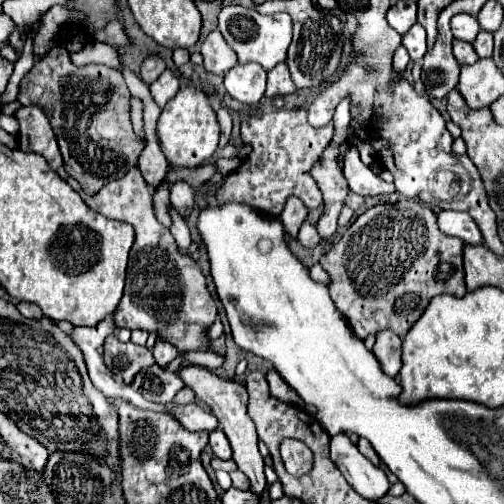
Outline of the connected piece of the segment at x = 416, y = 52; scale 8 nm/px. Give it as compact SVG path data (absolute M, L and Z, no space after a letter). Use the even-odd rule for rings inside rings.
M415 24L405 36L403 36L403 46L407 48L411 60L421 60L425 50L427 50L427 38L425 38L425 28Z

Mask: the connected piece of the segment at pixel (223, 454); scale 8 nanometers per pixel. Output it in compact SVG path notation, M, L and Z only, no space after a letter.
M221 428L209 432L209 446L217 458L221 458L221 460L231 458L231 444L229 444L229 440Z

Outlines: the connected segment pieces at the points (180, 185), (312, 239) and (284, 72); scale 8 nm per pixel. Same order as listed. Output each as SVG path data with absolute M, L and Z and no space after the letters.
M179 180L171 186L171 204L183 218L189 214L193 206L193 188L185 180Z
M309 220L303 222L303 226L301 226L297 238L299 238L299 242L301 242L303 246L307 246L307 248L315 248L315 246L319 244L319 240L321 240L321 236L317 234L315 224L311 224Z
M281 62L269 72L265 96L275 98L275 96L287 96L287 94L293 94L293 92L295 92L295 84L291 80L289 68L285 66L285 62Z

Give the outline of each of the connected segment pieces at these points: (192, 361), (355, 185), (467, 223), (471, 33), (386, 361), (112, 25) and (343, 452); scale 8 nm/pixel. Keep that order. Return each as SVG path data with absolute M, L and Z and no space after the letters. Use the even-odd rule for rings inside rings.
M199 350L177 356L163 369L177 373L181 366L195 365L215 371L222 366L224 361L224 355L218 355L212 351Z
M349 142L349 152L345 154L343 160L343 172L345 178L349 182L349 188L355 194L361 196L375 196L375 194L393 194L395 186L383 182L379 176L375 176L359 158L357 146L353 142Z
M441 210L437 214L437 222L439 222L439 230L447 236L457 236L465 244L483 244L481 232L467 212Z
M455 14L451 18L451 32L457 40L463 40L463 42L473 42L475 36L479 34L479 22L475 16L471 14Z
M383 330L377 334L377 342L373 346L373 354L381 362L381 368L387 376L397 376L401 368L401 338L391 330Z
M113 20L104 29L95 31L94 38L100 42L107 42L113 47L115 44L117 47L123 47L129 43L123 25L118 20Z
M337 434L331 438L331 460L341 470L345 480L369 502L379 502L389 492L389 480L385 472L373 466L357 446L345 436Z

